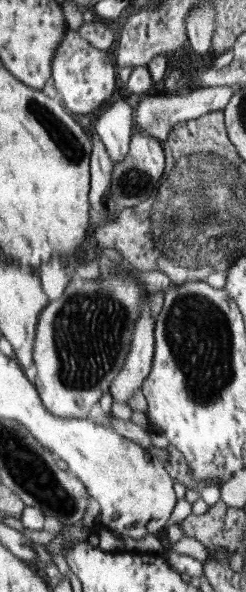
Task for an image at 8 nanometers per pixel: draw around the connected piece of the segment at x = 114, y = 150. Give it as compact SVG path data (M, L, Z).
M123 93L97 118L95 130L112 163L118 164L128 154L135 131L134 110Z

